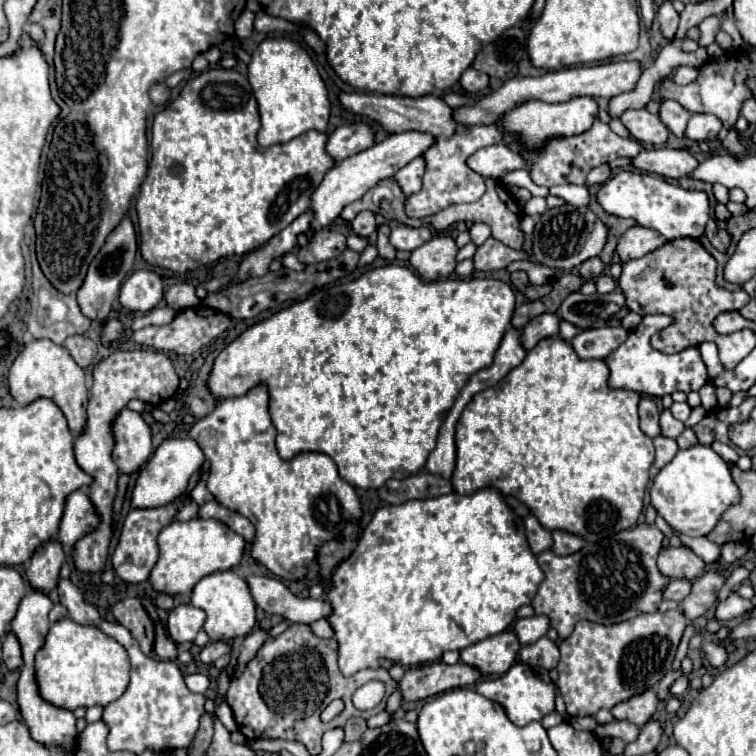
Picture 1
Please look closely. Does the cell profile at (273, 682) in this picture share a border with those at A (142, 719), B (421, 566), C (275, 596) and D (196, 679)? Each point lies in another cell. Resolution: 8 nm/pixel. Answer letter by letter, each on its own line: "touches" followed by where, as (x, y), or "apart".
A: apart
B: touches (358, 670)
C: touches (299, 623)
D: apart

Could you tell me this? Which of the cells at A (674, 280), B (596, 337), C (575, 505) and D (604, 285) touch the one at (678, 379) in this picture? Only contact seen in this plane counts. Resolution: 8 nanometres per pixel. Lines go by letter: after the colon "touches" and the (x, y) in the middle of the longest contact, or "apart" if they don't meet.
A: touches (664, 328)
B: touches (617, 347)
C: touches (617, 388)
D: apart

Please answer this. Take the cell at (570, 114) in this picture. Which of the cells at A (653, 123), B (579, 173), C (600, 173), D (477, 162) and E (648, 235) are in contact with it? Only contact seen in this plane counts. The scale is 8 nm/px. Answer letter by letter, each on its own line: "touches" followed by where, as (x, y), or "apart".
A: apart
B: touches (561, 137)
C: apart
D: touches (517, 150)
E: apart

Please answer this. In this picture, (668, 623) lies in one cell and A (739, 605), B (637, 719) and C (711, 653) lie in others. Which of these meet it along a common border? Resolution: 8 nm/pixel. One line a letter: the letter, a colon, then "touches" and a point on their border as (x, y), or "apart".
A: apart
B: touches (633, 696)
C: apart

